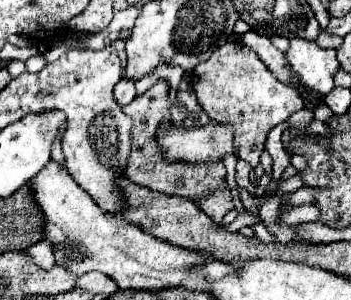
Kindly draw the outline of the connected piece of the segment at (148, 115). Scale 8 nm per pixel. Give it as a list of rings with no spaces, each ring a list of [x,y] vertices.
[[[158,81],[154,87],[150,87],[146,93],[136,95],[132,103],[124,107],[124,113],[132,119],[132,151],[128,157],[128,163],[124,167],[124,175],[142,187],[162,191],[166,195],[178,195],[190,201],[200,201],[204,195],[218,191],[226,187],[226,169],[224,163],[200,163],[200,165],[188,165],[188,163],[166,163],[162,155],[156,151],[154,143],[154,131],[162,123],[170,121],[170,101],[168,101],[168,81]]]

